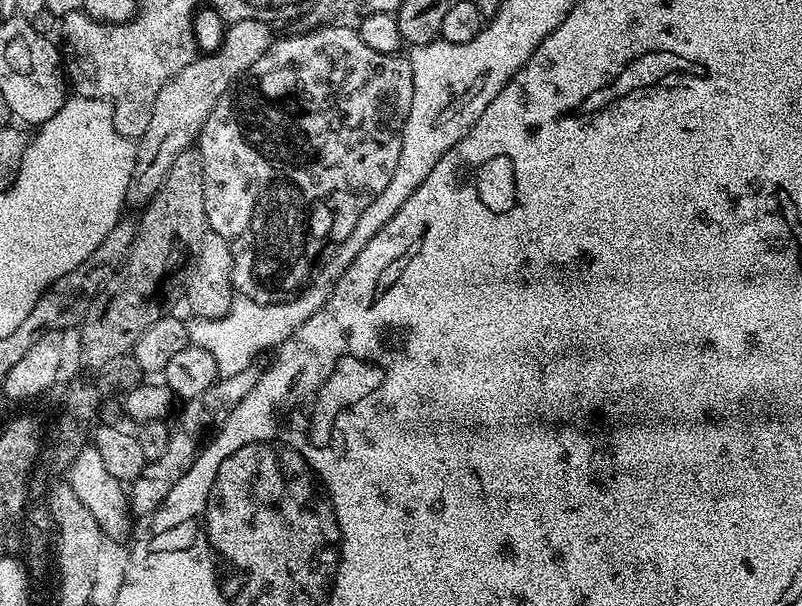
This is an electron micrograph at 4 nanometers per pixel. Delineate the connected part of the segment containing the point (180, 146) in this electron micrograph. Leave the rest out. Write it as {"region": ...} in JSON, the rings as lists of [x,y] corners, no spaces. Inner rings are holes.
{"region":[[[238,20],[225,28],[228,29],[224,32],[224,41],[209,56],[197,55],[158,91],[150,113],[150,122],[136,144],[134,174],[128,187],[129,205],[147,205],[162,186],[166,174],[170,174],[174,158],[178,158],[182,150],[193,147],[199,141],[202,126],[206,126],[210,110],[218,106],[218,98],[229,92],[245,70],[254,66],[262,54],[266,54],[274,39],[273,25],[262,20]]]}

